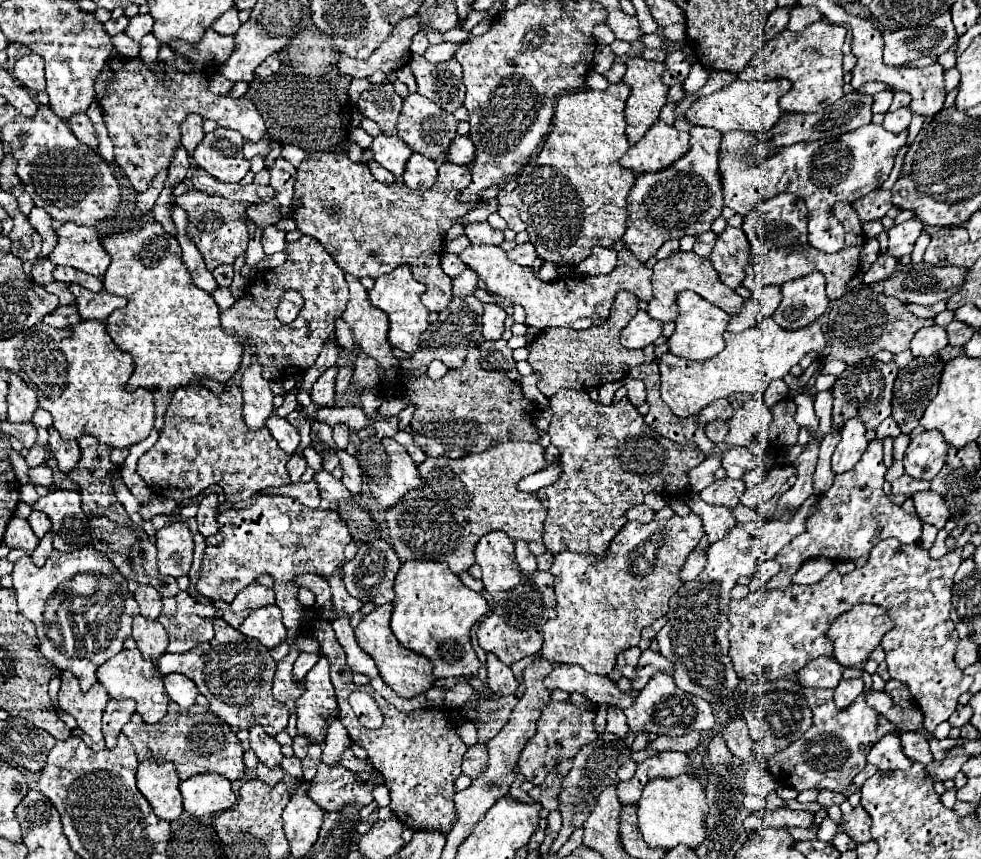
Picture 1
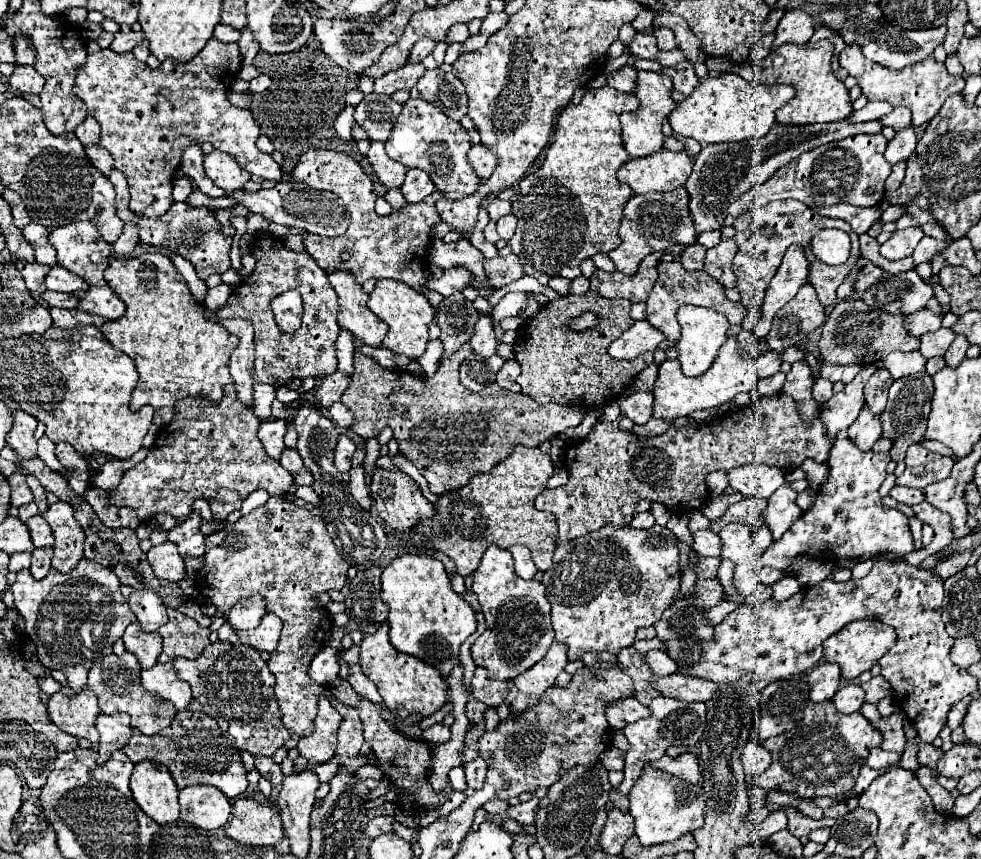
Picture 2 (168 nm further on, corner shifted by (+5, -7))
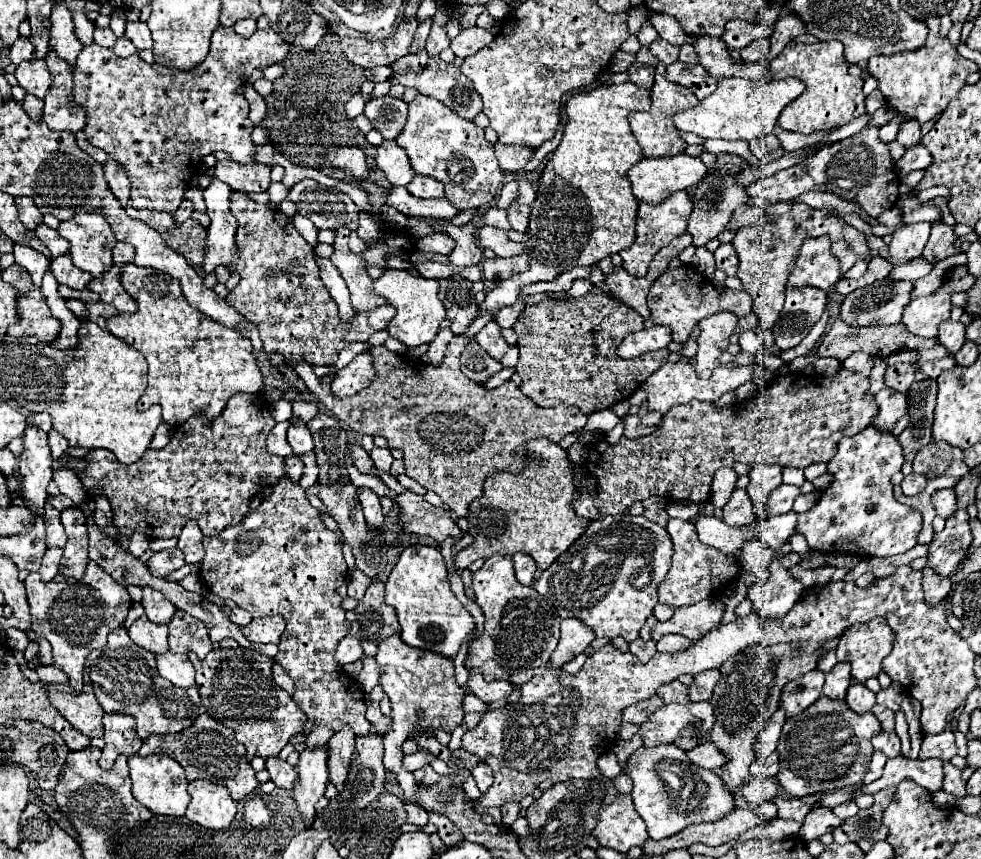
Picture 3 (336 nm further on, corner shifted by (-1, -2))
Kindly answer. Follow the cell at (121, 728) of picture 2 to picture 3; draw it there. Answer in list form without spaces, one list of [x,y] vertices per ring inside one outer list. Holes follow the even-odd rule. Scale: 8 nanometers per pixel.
[[[105,714],[103,716],[103,728],[105,728],[105,748],[99,760],[101,768],[111,768],[115,758],[119,754],[135,756],[141,748],[137,730],[135,730],[135,718],[131,714]]]

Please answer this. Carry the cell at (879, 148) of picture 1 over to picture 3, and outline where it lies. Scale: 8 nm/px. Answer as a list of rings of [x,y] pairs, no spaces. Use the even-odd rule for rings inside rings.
[[[865,128],[855,136],[823,146],[819,152],[809,156],[809,160],[757,180],[747,188],[747,194],[763,200],[793,200],[809,190],[831,192],[843,200],[855,200],[867,210],[867,214],[883,214],[893,208],[899,196],[897,174],[889,146],[879,140],[877,128]]]

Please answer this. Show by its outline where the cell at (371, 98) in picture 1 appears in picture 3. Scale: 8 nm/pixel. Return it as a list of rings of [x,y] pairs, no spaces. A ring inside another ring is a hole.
[[[381,96],[365,104],[365,116],[371,120],[373,128],[383,134],[385,140],[395,140],[407,120],[407,104],[401,98]]]

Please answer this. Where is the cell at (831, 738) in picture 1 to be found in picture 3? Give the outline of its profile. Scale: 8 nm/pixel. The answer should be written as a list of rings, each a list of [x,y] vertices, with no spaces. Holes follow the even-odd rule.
[[[821,696],[795,718],[787,718],[777,744],[779,772],[783,790],[795,798],[809,794],[829,794],[863,784],[863,774],[871,762],[871,738],[881,732],[873,712],[857,714],[845,702]]]

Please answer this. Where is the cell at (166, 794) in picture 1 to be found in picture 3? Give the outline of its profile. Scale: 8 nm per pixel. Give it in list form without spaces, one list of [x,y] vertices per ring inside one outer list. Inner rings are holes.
[[[149,754],[149,756],[131,756],[129,758],[129,770],[133,780],[133,796],[149,808],[153,814],[165,814],[165,816],[183,816],[185,808],[189,804],[189,792],[187,792],[187,778],[179,762],[165,754]]]

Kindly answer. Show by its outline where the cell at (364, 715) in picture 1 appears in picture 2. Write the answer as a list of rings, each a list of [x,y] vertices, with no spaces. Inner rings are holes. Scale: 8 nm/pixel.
[[[269,497],[265,505],[253,509],[237,523],[231,523],[219,533],[205,537],[205,549],[203,567],[199,571],[199,589],[217,605],[219,611],[227,613],[241,599],[261,595],[265,599],[267,611],[279,615],[283,621],[279,645],[271,653],[267,665],[277,679],[275,695],[279,699],[285,727],[299,737],[311,735],[319,697],[325,695],[343,717],[337,755],[359,755],[363,745],[363,723],[359,721],[357,711],[333,699],[329,685],[313,683],[313,679],[307,675],[313,655],[317,655],[317,651],[323,647],[327,639],[325,633],[333,625],[327,611],[317,613],[321,609],[317,595],[331,589],[343,589],[349,569],[349,563],[333,545],[325,521],[305,507],[295,507],[285,497]]]

